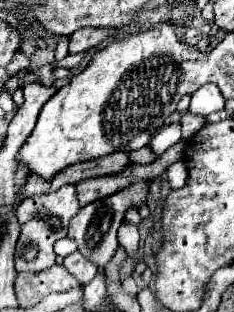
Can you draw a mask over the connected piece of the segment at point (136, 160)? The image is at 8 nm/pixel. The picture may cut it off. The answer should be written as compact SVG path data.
M143 147L139 150L130 151L129 157L132 164L141 165L149 165L157 159L157 156L154 154L152 149L147 147Z

